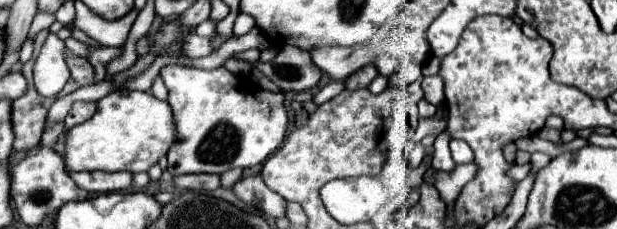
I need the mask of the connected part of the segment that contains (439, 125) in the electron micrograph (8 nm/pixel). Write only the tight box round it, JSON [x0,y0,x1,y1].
[412,104,447,146]

